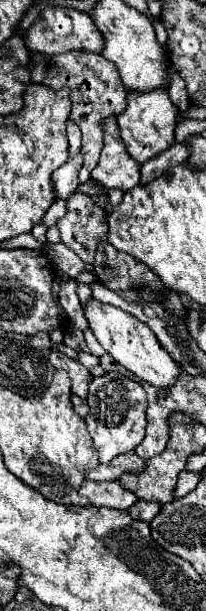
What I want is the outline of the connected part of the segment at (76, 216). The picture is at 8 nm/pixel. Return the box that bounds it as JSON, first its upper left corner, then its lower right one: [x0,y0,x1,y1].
[58,191,108,263]

